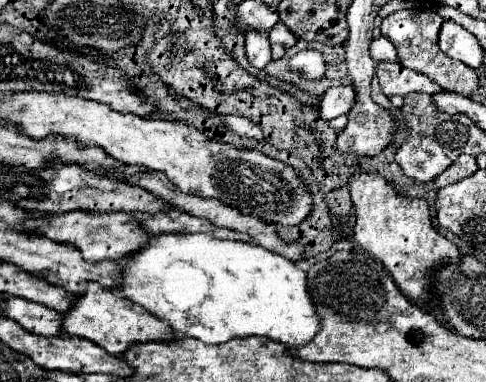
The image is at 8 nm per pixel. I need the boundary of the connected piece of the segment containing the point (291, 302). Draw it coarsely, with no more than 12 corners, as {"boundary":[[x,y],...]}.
{"boundary":[[159,234],[119,292],[177,336],[309,344],[295,262],[211,234]]}

